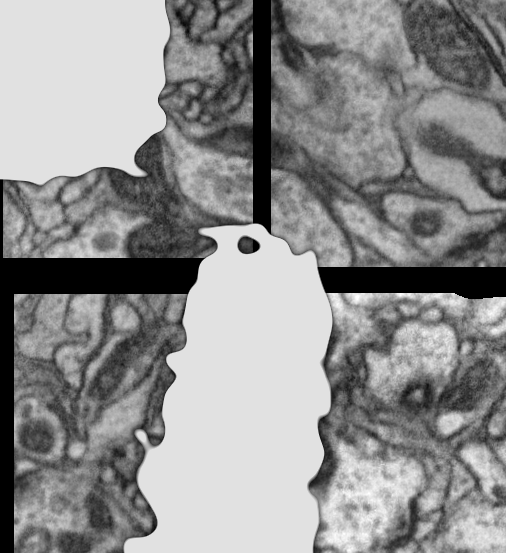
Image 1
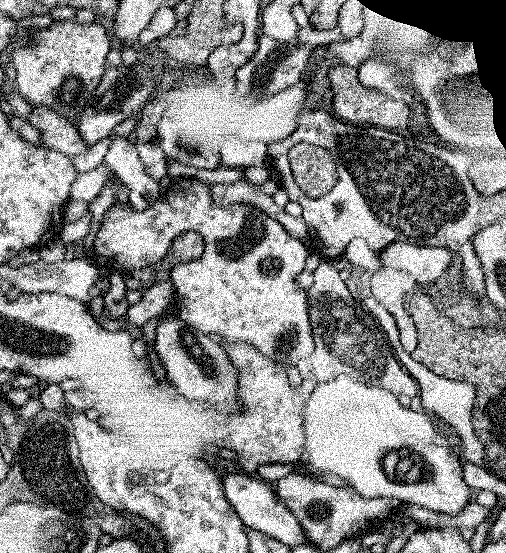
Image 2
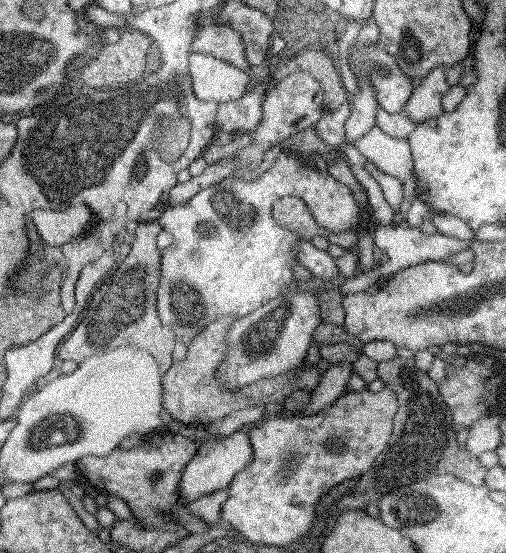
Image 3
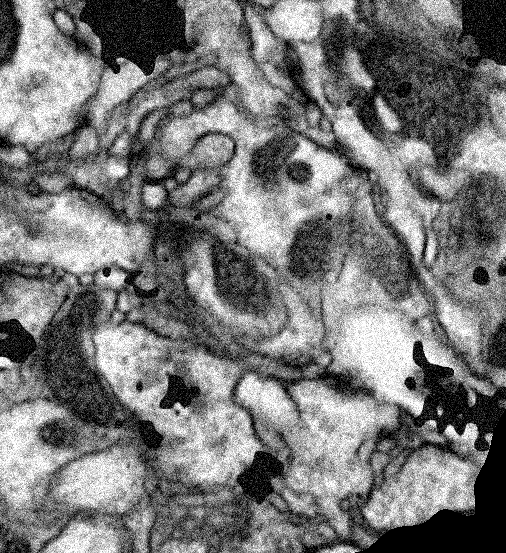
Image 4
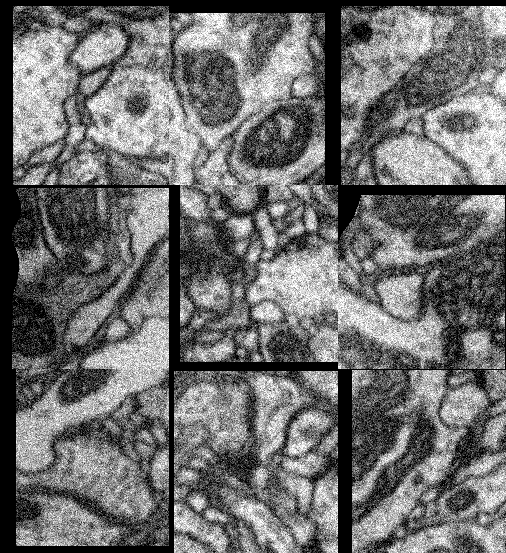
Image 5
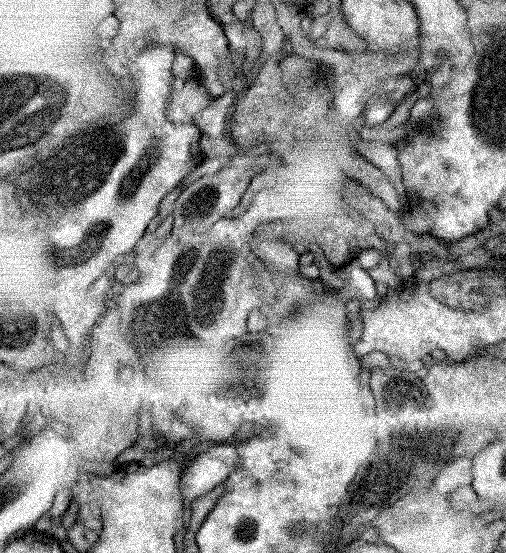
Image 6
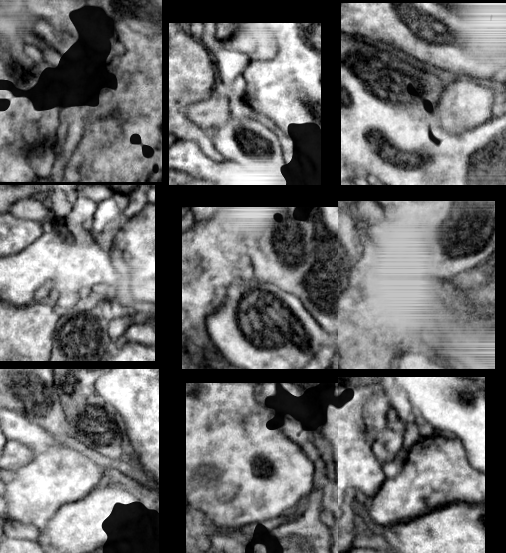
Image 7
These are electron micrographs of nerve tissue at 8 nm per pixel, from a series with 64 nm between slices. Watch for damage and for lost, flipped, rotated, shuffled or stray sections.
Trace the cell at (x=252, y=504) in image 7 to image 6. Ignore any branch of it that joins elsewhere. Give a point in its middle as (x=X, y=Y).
(x=289, y=477)

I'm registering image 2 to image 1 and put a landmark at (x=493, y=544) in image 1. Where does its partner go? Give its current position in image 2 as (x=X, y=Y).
(x=143, y=248)

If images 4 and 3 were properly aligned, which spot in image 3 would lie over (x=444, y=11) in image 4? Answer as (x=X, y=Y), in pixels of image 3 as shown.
(x=73, y=57)

